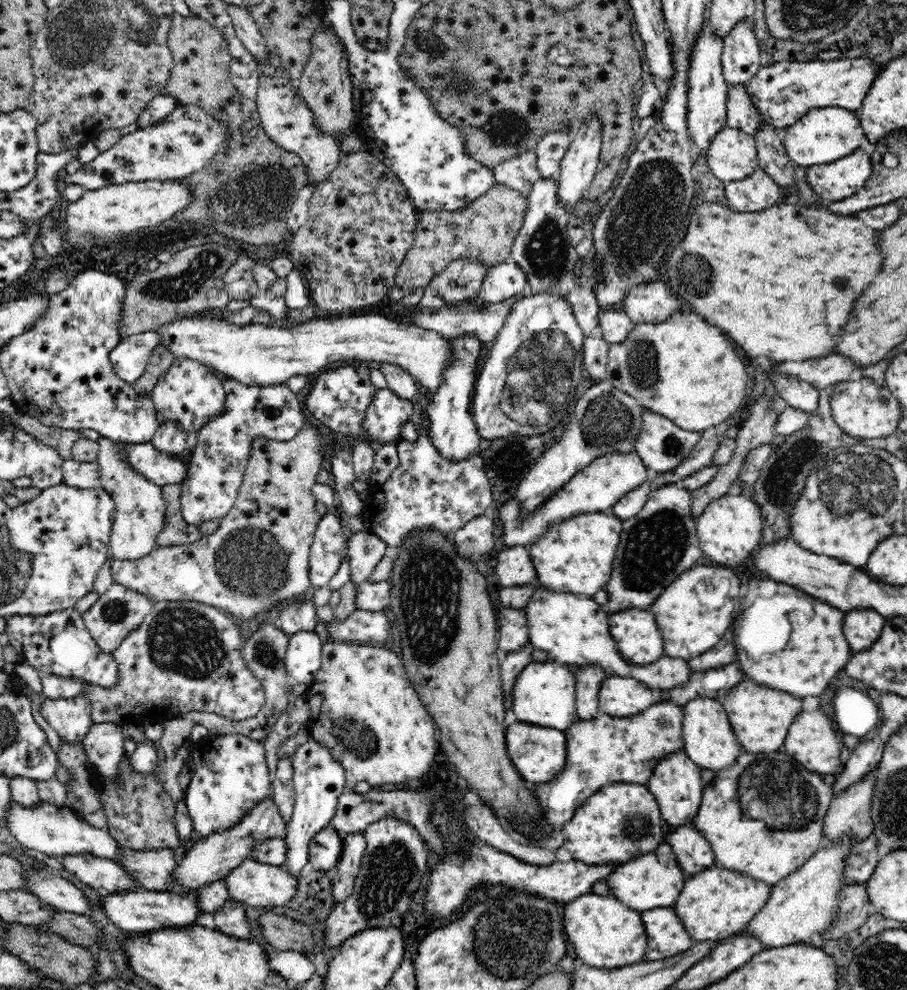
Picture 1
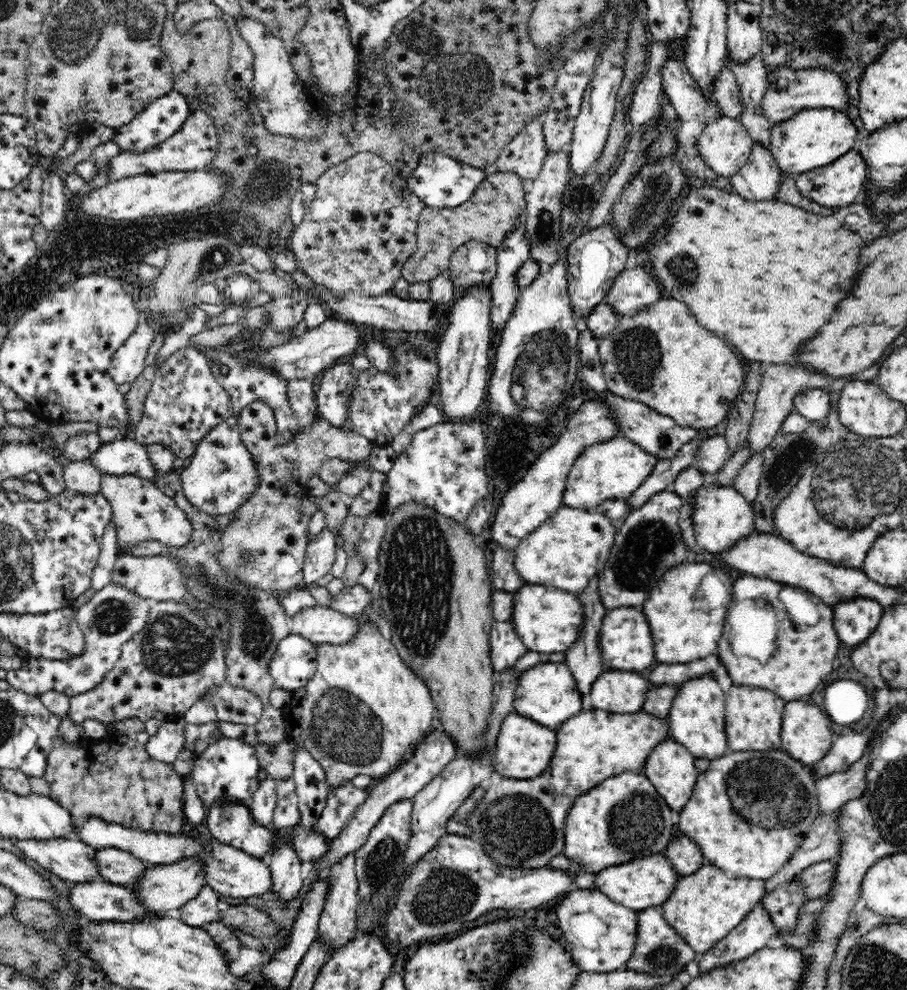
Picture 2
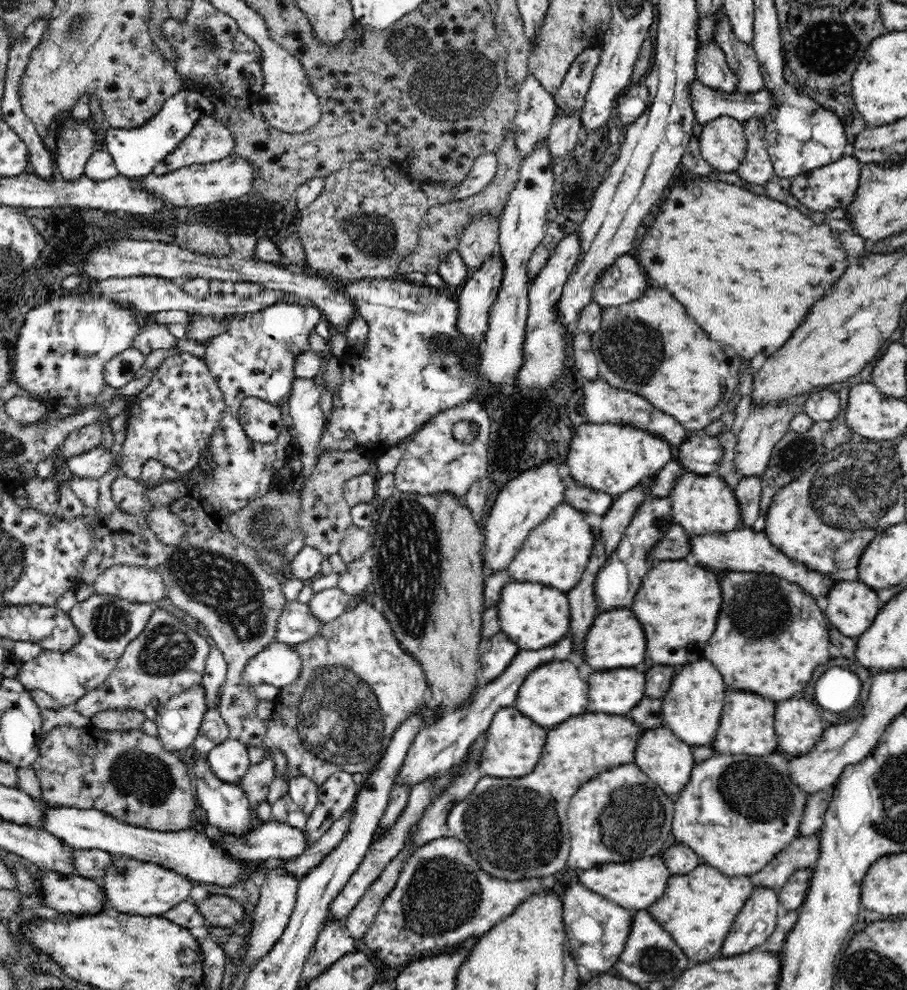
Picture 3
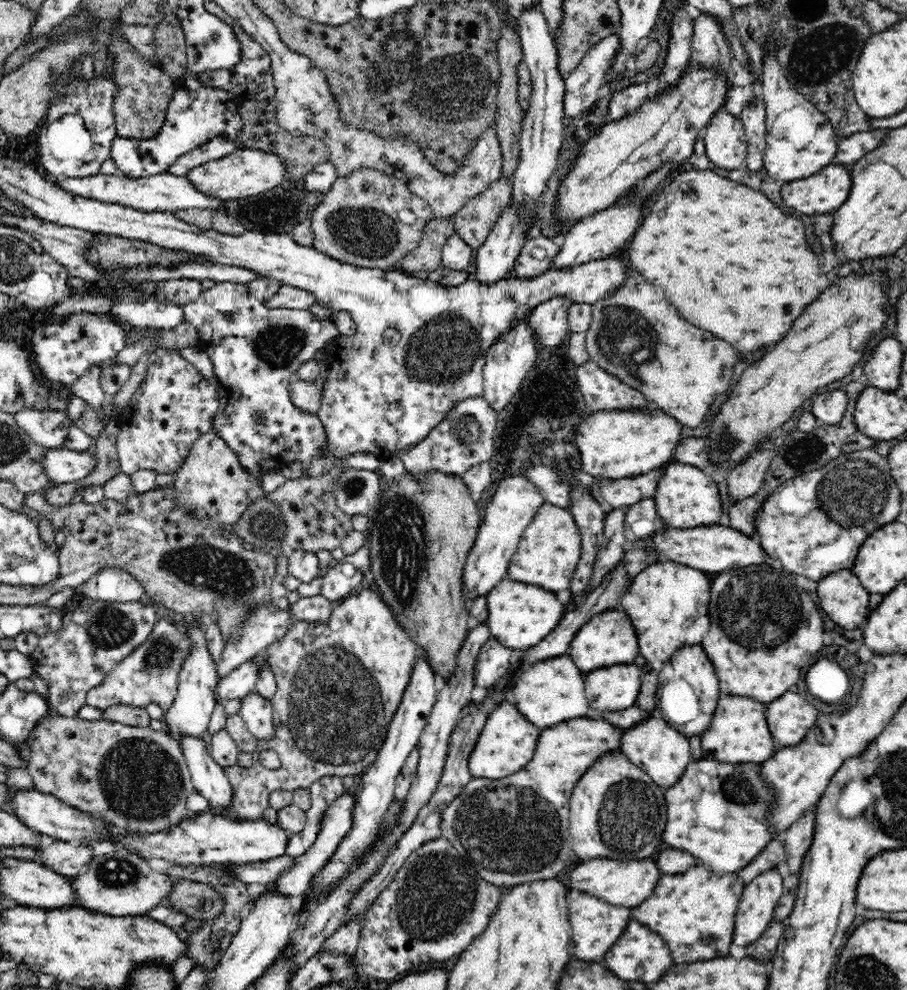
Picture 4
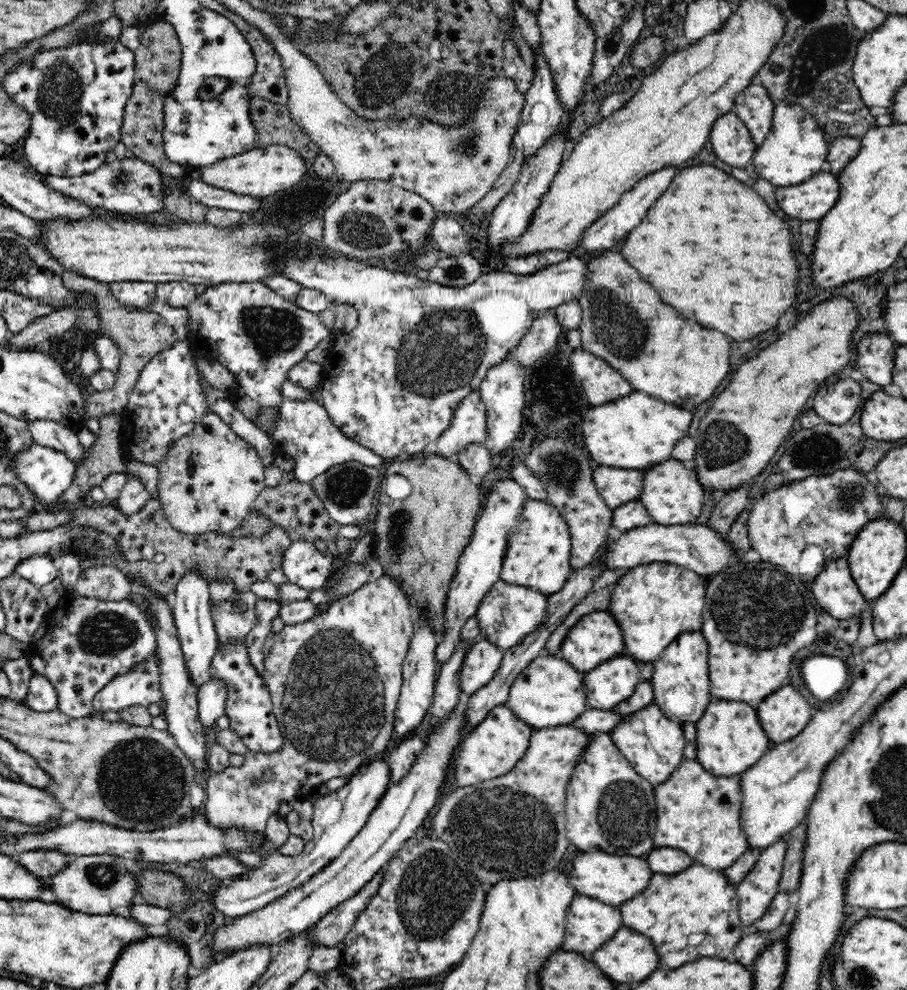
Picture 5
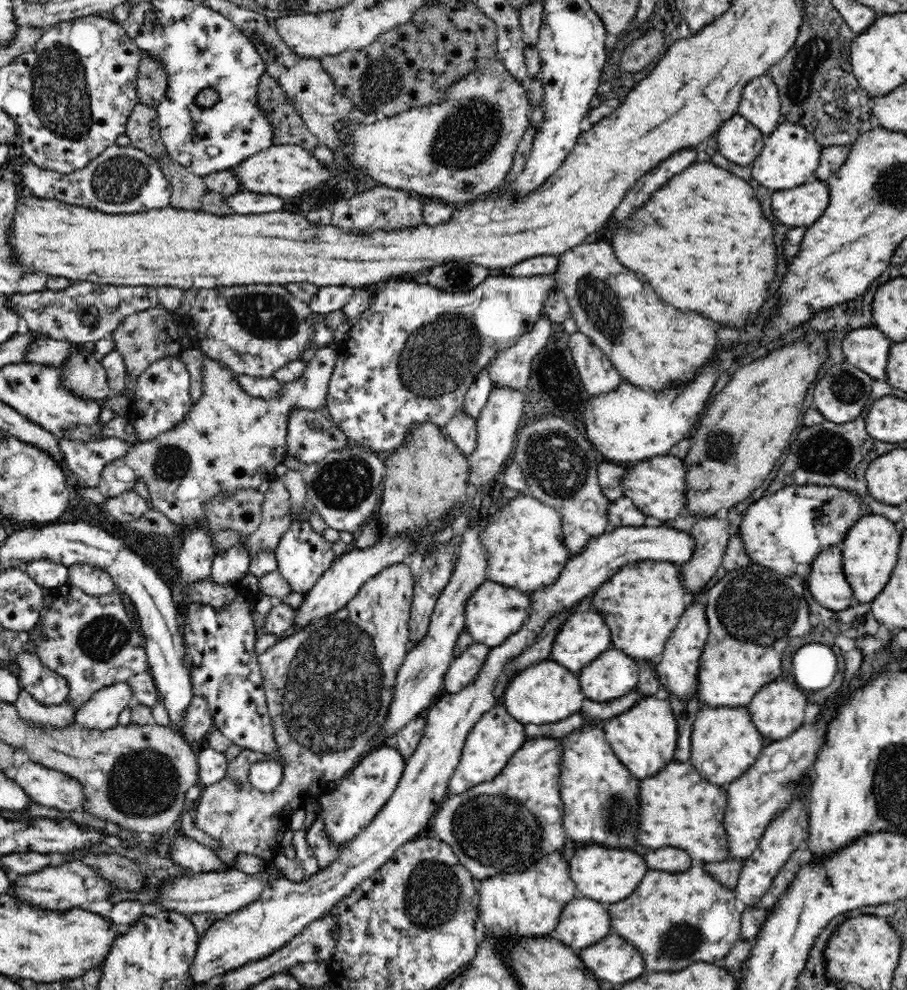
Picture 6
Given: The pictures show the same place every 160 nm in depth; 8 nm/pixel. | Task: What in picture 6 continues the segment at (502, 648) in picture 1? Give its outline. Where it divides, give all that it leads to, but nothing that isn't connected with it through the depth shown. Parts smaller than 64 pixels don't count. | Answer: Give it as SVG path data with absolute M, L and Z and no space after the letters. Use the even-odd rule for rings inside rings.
M473 642L458 658L455 658L445 674L443 692L460 692L460 689L468 685L484 666L489 648L486 644Z

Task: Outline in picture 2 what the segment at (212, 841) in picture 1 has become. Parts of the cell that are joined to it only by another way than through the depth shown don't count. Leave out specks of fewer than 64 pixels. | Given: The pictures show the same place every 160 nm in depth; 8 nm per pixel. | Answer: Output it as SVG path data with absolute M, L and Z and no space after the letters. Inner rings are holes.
M270 775L260 782L256 792L252 794L249 809L254 820L260 825L273 827L273 814L277 804L278 783ZM188 859L180 860L176 864L148 866L142 872L142 876L136 880L136 884L130 888L136 897L136 903L143 910L159 914L166 912L166 910L180 909L184 904L193 900L206 884L200 862Z

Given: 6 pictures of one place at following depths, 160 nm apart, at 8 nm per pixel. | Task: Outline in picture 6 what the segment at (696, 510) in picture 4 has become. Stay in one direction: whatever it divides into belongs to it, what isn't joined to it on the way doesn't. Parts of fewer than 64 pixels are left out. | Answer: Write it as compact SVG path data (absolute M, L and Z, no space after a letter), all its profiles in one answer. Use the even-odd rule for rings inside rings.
M654 456L650 460L634 461L625 466L624 482L621 482L623 496L628 497L646 517L654 517L661 522L674 520L684 512L684 464L676 456Z

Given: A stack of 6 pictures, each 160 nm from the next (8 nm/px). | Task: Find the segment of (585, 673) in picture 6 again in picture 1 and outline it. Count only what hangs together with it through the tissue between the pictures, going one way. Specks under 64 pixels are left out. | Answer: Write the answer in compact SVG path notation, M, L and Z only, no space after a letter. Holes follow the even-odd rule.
M606 678L600 686L600 712L614 717L634 716L654 704L652 690L634 678Z

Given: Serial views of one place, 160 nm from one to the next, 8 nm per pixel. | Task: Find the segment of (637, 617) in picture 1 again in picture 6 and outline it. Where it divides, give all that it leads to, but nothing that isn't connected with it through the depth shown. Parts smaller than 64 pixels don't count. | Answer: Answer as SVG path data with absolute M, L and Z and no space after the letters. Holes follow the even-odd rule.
M578 612L566 618L553 640L549 658L566 666L572 672L580 672L584 664L590 664L610 648L608 626L596 612ZM552 654L552 656L550 656Z

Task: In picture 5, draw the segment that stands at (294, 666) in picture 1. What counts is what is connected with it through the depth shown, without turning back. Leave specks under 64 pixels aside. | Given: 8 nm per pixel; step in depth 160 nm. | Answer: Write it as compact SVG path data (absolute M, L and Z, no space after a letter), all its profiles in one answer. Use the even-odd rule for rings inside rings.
M210 678L198 687L198 720L208 729L225 714L225 684Z

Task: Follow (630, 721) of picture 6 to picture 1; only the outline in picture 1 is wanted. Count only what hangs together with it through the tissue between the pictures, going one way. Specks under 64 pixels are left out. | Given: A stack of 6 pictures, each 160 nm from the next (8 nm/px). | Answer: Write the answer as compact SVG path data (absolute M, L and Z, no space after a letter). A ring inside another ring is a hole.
M674 752L670 756L660 758L660 764L656 764L653 774L647 782L647 789L656 797L663 819L674 826L689 825L700 808L703 780L702 769L684 752Z

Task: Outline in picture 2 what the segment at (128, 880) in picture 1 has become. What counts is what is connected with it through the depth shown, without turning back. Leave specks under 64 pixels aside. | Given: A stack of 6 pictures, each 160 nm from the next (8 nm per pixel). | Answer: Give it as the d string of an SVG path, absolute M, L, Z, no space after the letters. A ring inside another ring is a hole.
M24 837L16 839L12 842L26 855L27 858L34 860L41 868L52 872L61 880L66 880L70 884L72 882L92 882L101 879L99 874L99 863L97 860L97 850L89 847L88 844L80 842L76 838L50 837L48 839L40 839L38 837Z

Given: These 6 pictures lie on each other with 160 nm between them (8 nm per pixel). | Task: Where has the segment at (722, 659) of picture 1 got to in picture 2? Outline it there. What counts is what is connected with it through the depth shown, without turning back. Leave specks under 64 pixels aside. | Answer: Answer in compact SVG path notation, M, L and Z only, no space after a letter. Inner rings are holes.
M710 653L686 664L660 664L651 672L651 682L654 685L671 685L684 683L692 677L700 677L702 673L712 673L718 666L722 665L716 653Z

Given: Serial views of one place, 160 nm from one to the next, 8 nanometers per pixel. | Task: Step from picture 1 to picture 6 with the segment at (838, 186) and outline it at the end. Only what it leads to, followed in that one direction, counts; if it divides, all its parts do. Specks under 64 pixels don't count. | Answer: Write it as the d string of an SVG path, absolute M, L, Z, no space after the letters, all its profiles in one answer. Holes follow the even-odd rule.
M818 179L787 191L773 191L774 216L786 226L812 226L828 206L828 185Z

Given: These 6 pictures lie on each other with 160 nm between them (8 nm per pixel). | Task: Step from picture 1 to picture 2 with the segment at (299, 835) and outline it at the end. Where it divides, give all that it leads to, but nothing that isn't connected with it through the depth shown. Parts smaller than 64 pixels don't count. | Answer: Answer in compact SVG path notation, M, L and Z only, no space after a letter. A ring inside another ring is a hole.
M306 750L293 751L293 773L291 778L295 782L297 797L299 798L300 822L299 826L308 826L312 824L316 827L316 822L320 818L322 810L325 807L325 798L328 796L328 790L332 787L326 781L324 769L316 759L312 758ZM283 839L281 846L268 856L267 864L272 872L270 889L278 900L290 902L303 890L302 863L294 854L291 844Z

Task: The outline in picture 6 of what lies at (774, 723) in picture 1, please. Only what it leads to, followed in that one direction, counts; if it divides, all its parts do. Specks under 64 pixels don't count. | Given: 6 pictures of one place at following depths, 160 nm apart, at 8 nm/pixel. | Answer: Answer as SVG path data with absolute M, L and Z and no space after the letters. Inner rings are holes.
M702 706L692 728L689 761L708 782L722 787L739 779L759 759L767 742L748 716L746 708Z

